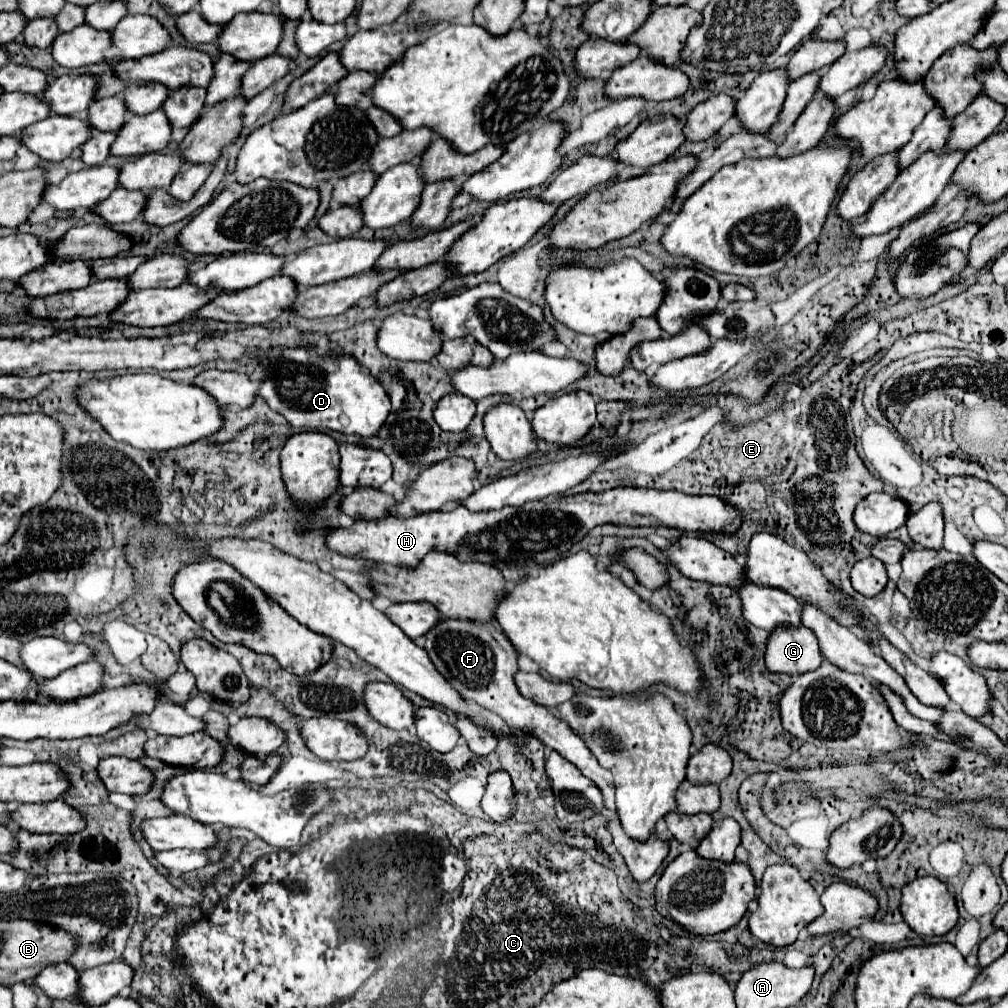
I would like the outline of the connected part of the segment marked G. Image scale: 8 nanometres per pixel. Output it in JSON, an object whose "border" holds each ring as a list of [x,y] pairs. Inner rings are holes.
{"border":[[[773,629],[767,639],[765,663],[769,671],[799,675],[821,665],[823,657],[811,629]]]}

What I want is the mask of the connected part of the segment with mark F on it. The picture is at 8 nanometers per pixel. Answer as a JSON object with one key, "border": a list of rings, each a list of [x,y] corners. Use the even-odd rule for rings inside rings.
{"border":[[[441,617],[439,623],[425,633],[425,651],[429,653],[429,659],[433,661],[437,671],[451,683],[453,689],[457,689],[465,699],[473,699],[477,705],[487,707],[489,711],[499,715],[511,729],[521,729],[521,731],[533,729],[535,737],[543,741],[543,745],[549,745],[561,757],[575,763],[575,767],[579,767],[581,773],[599,787],[599,791],[603,793],[605,809],[617,811],[611,773],[597,763],[595,755],[567,727],[565,721],[547,713],[547,709],[535,705],[531,699],[519,693],[513,681],[513,675],[517,671],[517,653],[507,641],[507,637],[493,623]]]}

